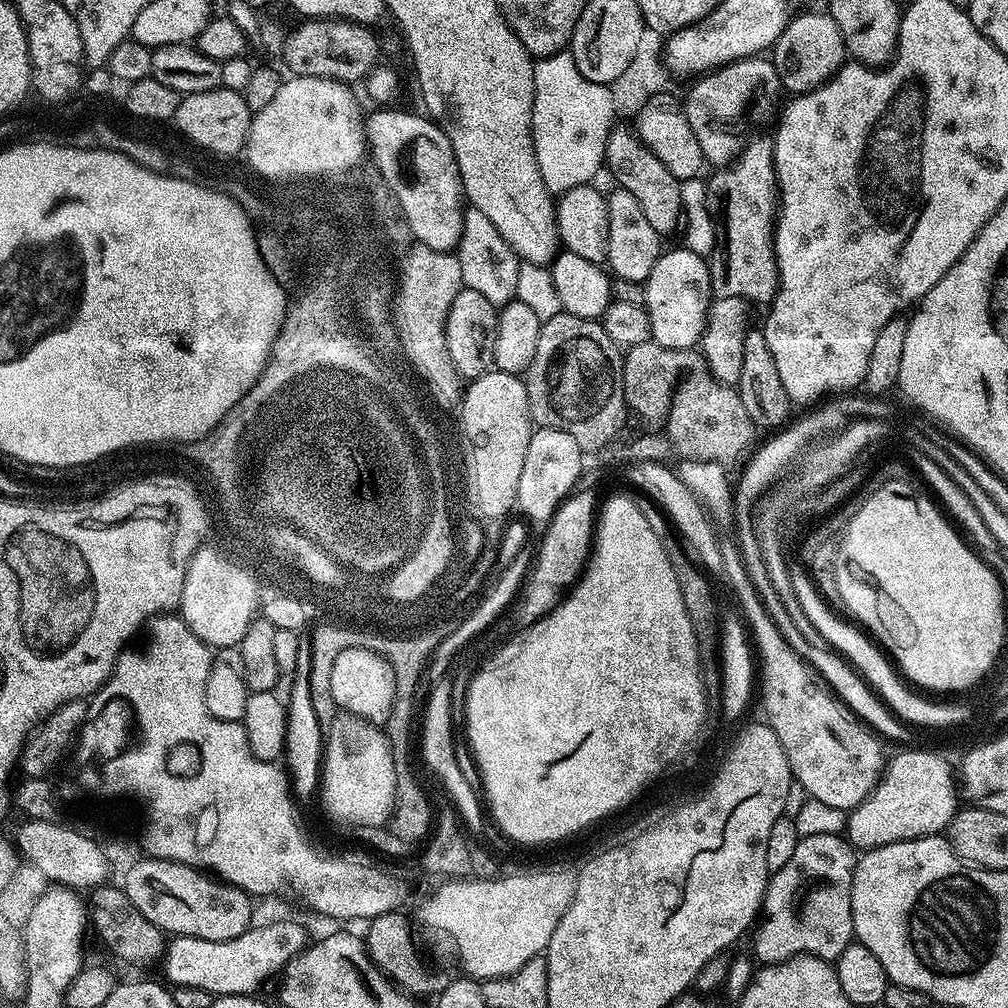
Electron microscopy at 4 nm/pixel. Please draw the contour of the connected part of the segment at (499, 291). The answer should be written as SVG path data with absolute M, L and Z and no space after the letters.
M469 207L465 211L460 242L454 253L461 262L463 287L483 294L486 302L497 306L506 305L514 299L521 261L506 238L502 238L502 234L498 232L498 226L494 226L494 222L490 222L490 218L482 214L482 210Z

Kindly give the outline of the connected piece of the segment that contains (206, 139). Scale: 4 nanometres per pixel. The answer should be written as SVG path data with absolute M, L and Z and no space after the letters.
M221 86L202 94L181 95L178 110L172 116L171 123L176 124L177 130L190 143L197 144L216 156L236 156L245 151L253 115L246 106L243 92Z

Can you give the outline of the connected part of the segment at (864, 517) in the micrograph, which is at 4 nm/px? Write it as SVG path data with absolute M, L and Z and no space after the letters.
M892 480L888 484L879 485L876 493L859 509L853 511L851 520L844 525L844 531L836 546L836 581L838 582L838 594L842 594L842 602L847 611L852 611L859 623L878 641L880 648L894 661L895 667L907 679L912 679L913 685L921 684L924 688L933 688L936 692L956 692L967 684L976 684L985 679L992 663L1000 652L1000 648L1006 643L1004 637L1004 600L1000 581L995 579L991 571L986 570L983 563L976 564L972 556L964 548L960 548L960 536L952 532L948 524L944 524L943 516L935 506L923 496L916 488L911 488L911 483L902 480Z

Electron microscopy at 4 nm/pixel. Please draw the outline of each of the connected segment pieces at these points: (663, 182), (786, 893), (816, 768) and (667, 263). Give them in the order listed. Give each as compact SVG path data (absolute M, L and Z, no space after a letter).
M613 127L606 142L604 164L612 171L615 183L634 194L638 207L642 209L642 215L649 220L650 226L654 226L656 232L667 234L675 226L677 229L682 220L684 207L680 193L681 181L676 180L674 174L670 174L670 170L666 170L666 166L662 166L658 157L644 145L639 135L631 127L628 128Z
M832 832L801 835L793 856L786 861L786 866L771 873L768 878L768 888L764 891L762 905L762 923L755 929L756 938L753 950L751 949L761 965L784 964L796 956L817 956L819 960L835 962L842 950L853 943L852 879L857 859L857 853L843 835L835 836Z
M725 555L724 567L729 582L740 588L740 604L748 615L750 636L758 657L758 688L764 691L766 722L778 734L778 742L782 742L795 783L801 784L815 803L817 800L828 808L843 810L857 808L872 793L886 763L877 737L830 691L827 682L796 653L790 642L782 638L758 598L739 555Z
M683 246L661 251L654 270L644 279L643 308L648 312L651 339L658 346L667 348L696 348L704 323L708 317L708 305L712 291L712 279L708 273L709 261Z

